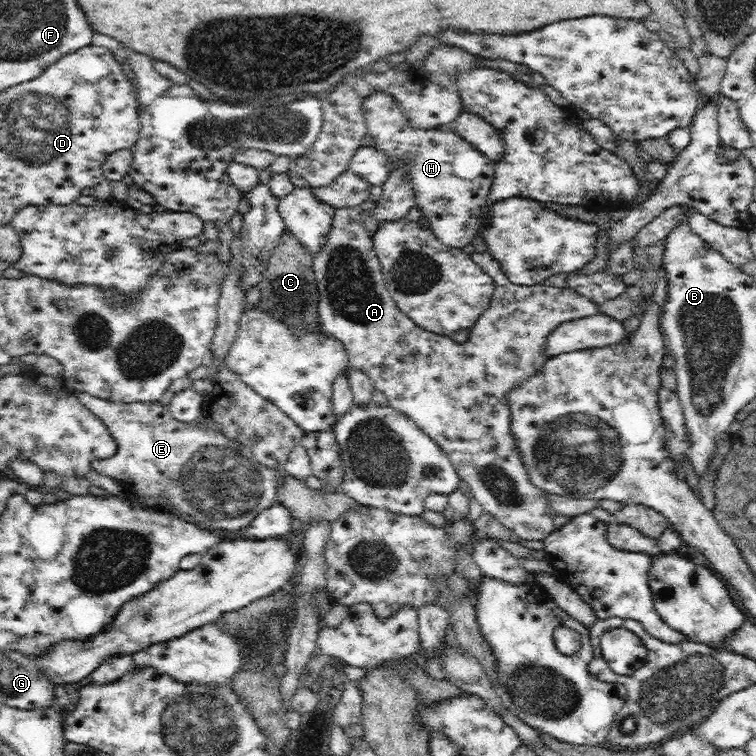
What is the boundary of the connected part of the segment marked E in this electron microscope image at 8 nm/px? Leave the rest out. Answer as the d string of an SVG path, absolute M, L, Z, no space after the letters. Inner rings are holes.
M77 392L77 395L82 405L104 421L106 429L118 445L113 457L96 458L92 462L92 468L100 474L110 476L126 490L142 496L168 498L173 512L216 532L238 532L248 526L262 510L277 503L278 482L286 472L269 469L258 463L254 453L250 452L250 447L227 438L224 432L180 422L170 412L169 405L162 405L159 401L118 403L86 392Z

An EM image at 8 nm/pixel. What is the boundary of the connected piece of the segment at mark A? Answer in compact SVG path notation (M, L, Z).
M336 208L336 211L326 244L313 255L322 331L345 346L350 367L364 370L375 388L386 395L389 405L403 412L447 454L457 475L470 486L472 496L486 513L492 513L520 539L544 540L555 529L556 514L548 502L551 494L532 484L524 468L512 435L507 395L536 374L550 358L545 351L546 339L557 326L568 320L600 314L599 305L566 287L554 288L543 284L517 286L504 275L500 263L488 250L474 251L471 257L492 277L495 290L490 307L478 317L468 340L456 343L450 335L424 330L398 308L387 290L382 265L373 238L364 228L363 216L348 208Z

